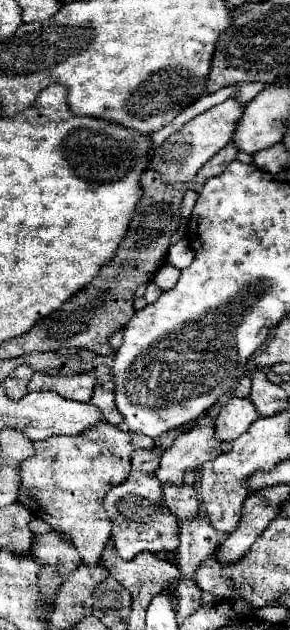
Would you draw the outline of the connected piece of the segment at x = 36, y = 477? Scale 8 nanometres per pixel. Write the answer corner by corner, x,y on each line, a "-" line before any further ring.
104,422
80,438
52,436
42,442
34,442
36,454
20,468
22,486
20,502
26,510
48,522
56,532
64,532
72,538
82,562
96,564
110,538
112,522
102,506
104,496
130,474
130,454
134,450
152,450
156,444
152,438
128,430
120,430
114,424

